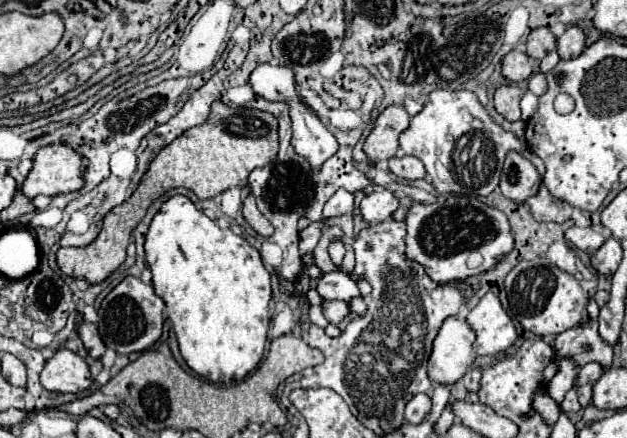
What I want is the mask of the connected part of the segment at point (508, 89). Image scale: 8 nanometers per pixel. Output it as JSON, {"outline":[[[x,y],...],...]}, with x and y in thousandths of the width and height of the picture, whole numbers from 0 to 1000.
{"outline":[[[802,194],[789,212],[789,249],[809,272],[809,276],[828,276],[831,253],[828,253],[828,231],[837,217],[837,203],[828,194]]]}

